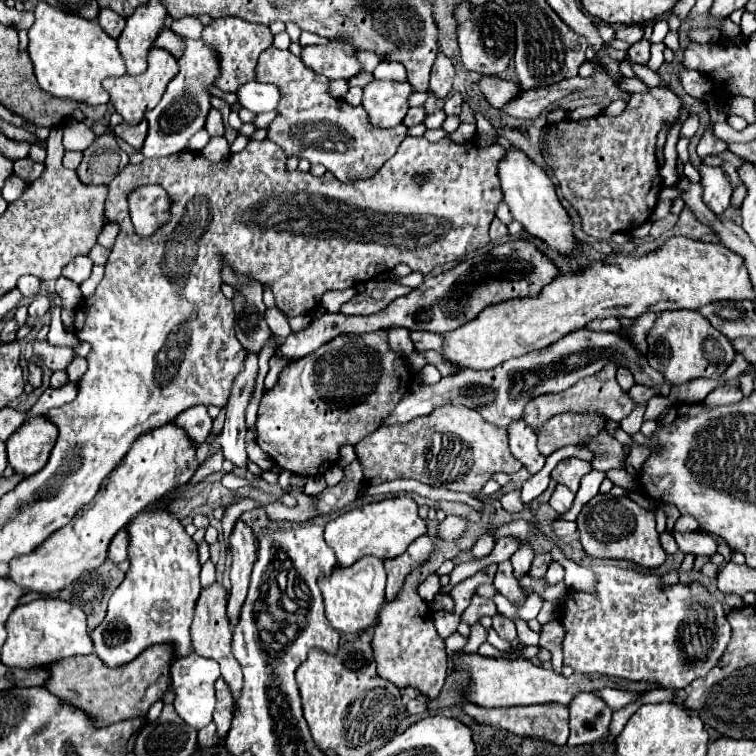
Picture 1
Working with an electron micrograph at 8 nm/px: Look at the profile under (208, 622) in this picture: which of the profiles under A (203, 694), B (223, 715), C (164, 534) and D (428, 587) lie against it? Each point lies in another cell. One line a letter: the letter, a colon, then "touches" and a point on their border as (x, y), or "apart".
A: touches (209, 658)
B: touches (228, 686)
C: touches (192, 620)
D: apart

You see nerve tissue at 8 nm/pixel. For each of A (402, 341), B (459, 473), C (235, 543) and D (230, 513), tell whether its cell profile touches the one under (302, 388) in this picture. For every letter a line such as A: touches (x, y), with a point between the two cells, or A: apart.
A: touches (390, 348)
B: touches (369, 434)
C: apart
D: apart

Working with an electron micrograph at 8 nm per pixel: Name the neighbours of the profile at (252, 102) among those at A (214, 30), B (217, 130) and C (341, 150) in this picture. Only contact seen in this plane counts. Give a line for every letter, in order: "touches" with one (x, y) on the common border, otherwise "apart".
A: touches (244, 83)
B: apart
C: touches (276, 86)

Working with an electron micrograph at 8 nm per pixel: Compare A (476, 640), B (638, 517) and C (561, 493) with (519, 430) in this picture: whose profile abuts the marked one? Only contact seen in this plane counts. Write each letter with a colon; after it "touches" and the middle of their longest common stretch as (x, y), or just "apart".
A: apart
B: apart
C: apart

